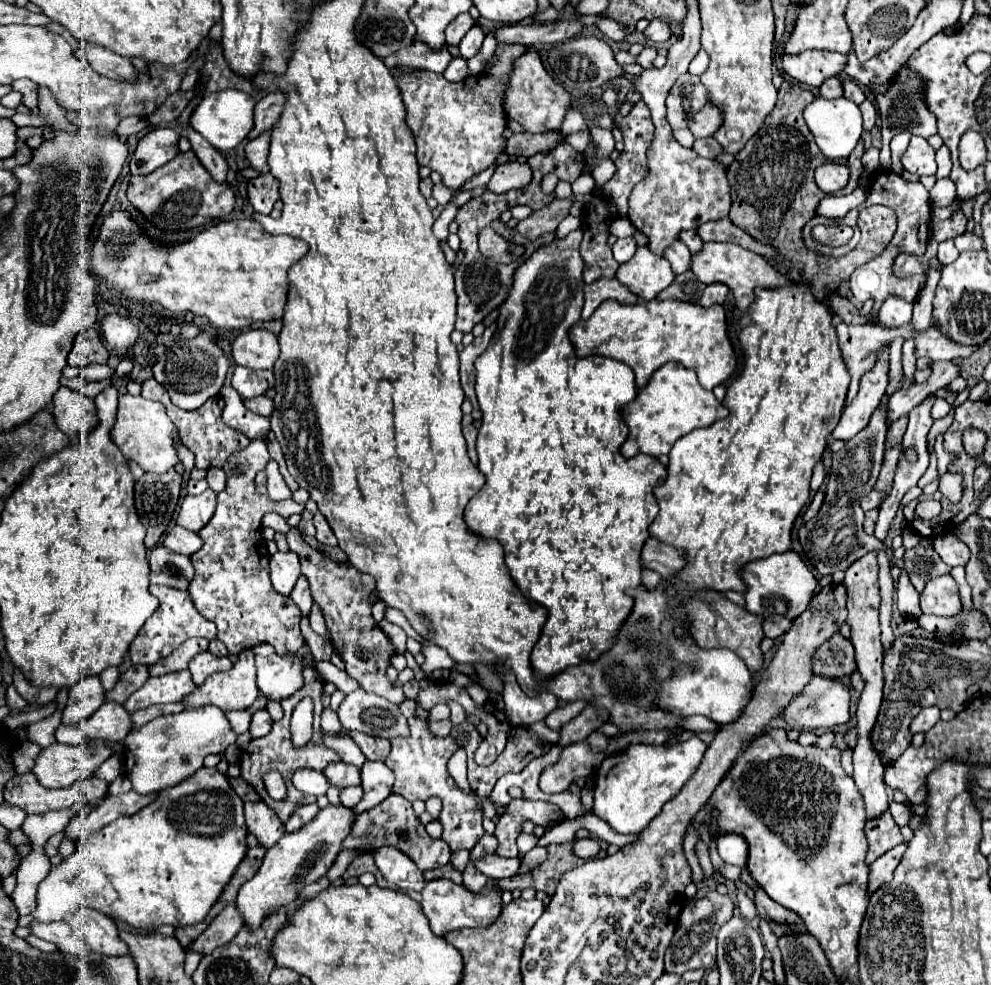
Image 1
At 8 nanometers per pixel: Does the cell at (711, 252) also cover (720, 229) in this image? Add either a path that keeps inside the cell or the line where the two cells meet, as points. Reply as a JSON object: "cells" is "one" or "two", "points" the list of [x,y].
{"cells":"two","points":[[704,243],[730,242],[738,244],[744,249],[756,252],[769,260]]}

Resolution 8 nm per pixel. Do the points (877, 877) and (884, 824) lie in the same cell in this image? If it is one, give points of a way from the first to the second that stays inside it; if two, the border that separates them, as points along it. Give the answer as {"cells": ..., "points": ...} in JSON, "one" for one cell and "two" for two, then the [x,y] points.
{"cells":"two","points":[[869,865],[871,865],[875,860],[877,860],[877,858],[883,856],[883,854],[886,854],[889,850],[895,848],[895,846],[904,843]]}

